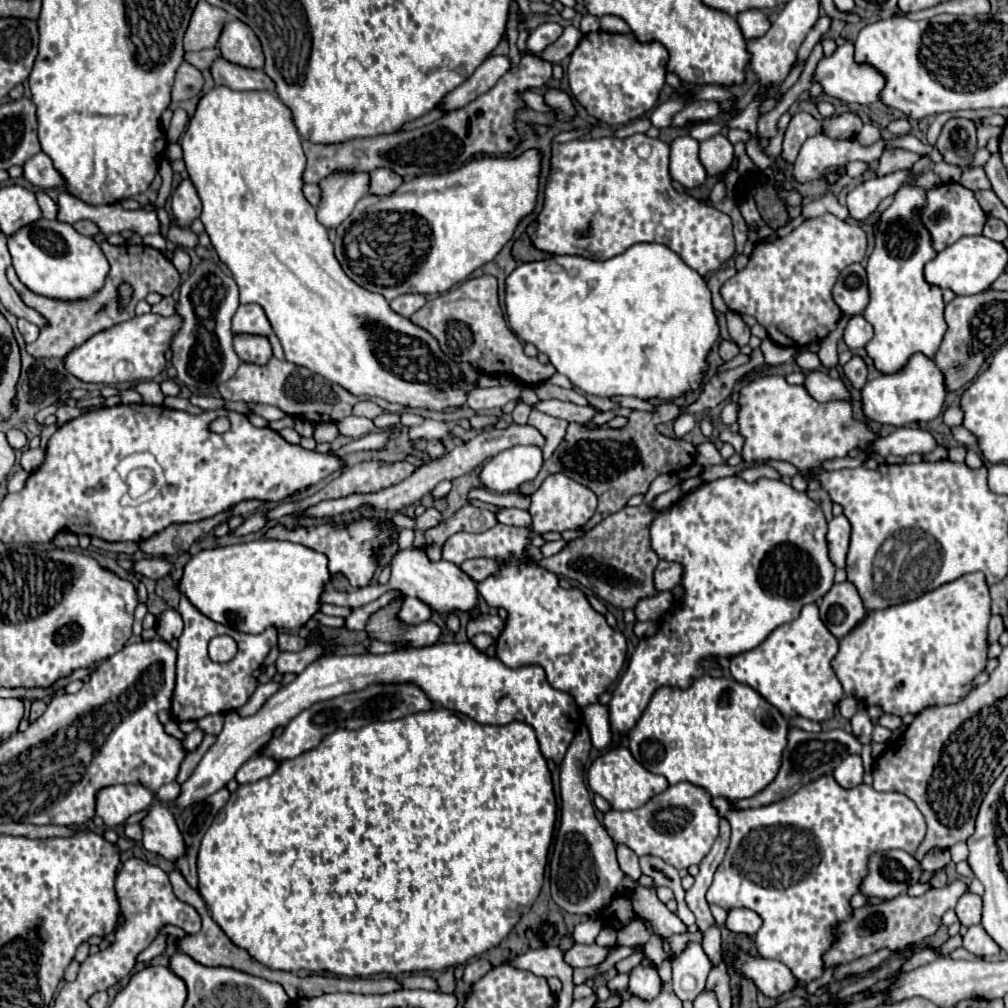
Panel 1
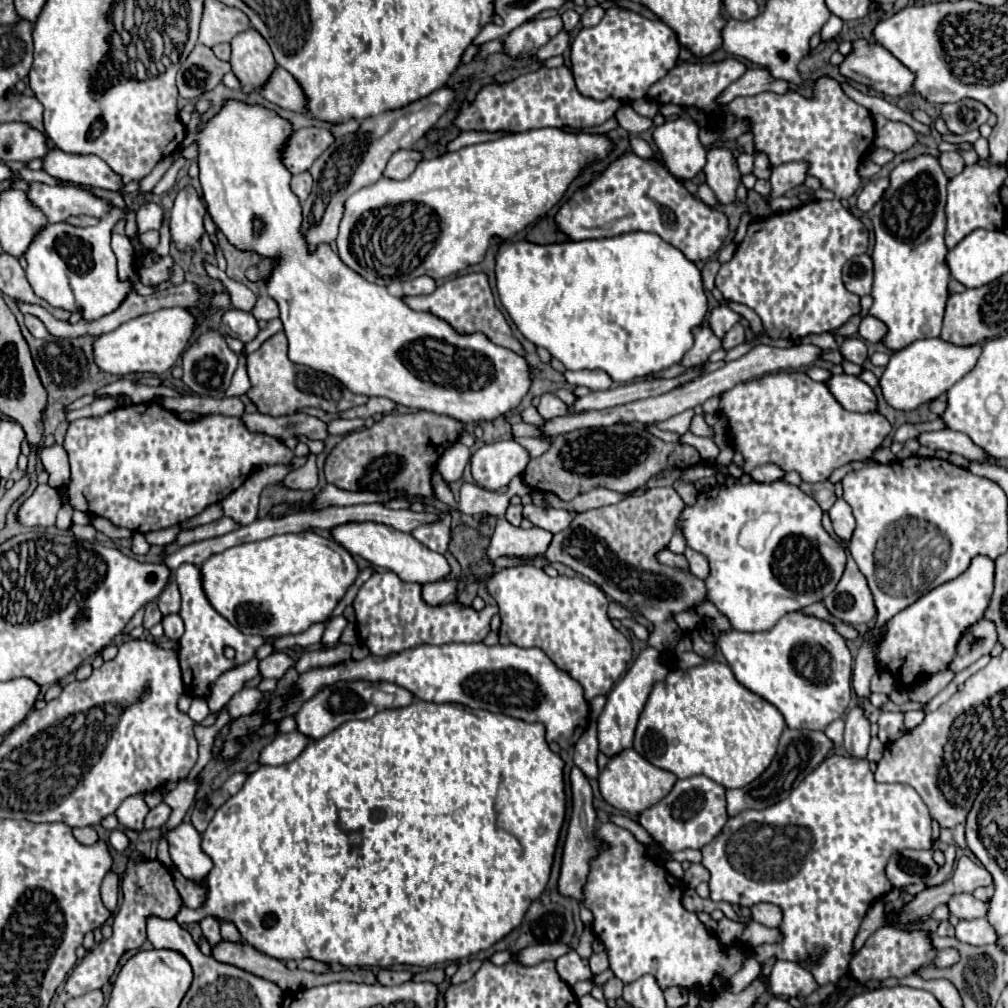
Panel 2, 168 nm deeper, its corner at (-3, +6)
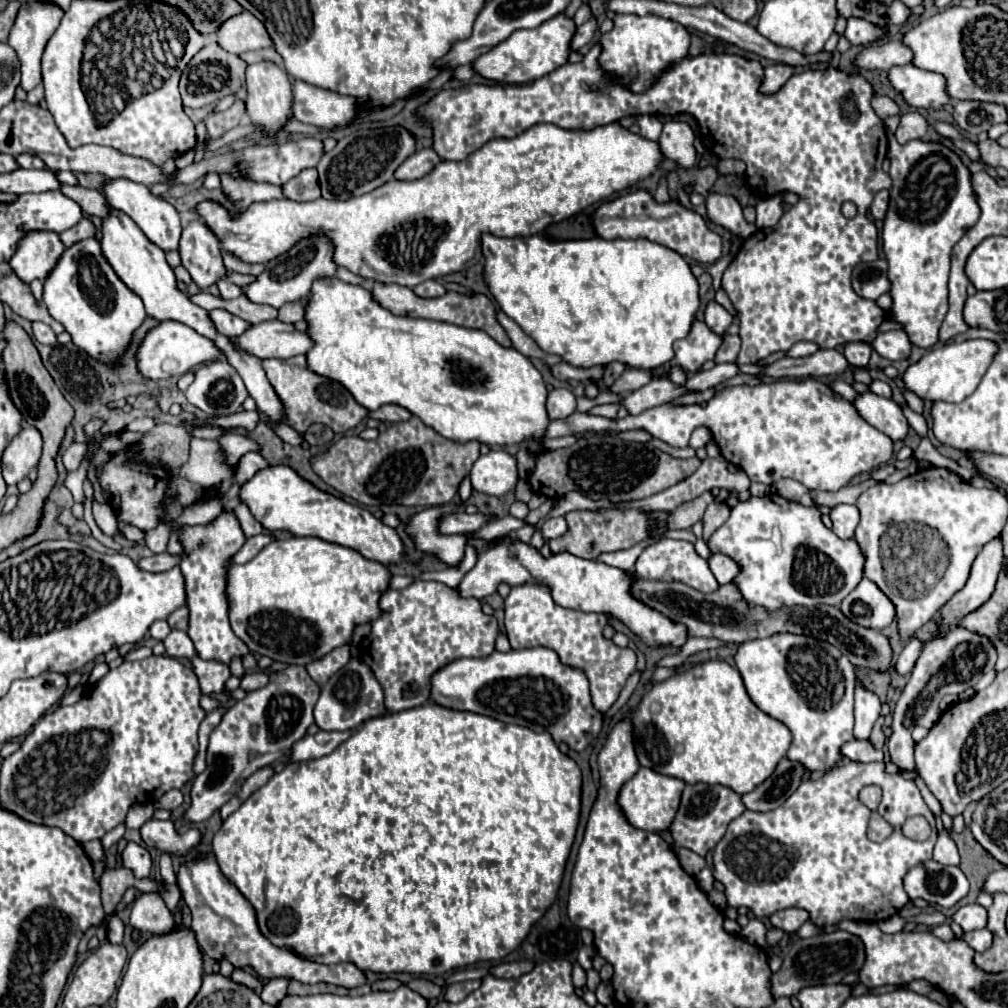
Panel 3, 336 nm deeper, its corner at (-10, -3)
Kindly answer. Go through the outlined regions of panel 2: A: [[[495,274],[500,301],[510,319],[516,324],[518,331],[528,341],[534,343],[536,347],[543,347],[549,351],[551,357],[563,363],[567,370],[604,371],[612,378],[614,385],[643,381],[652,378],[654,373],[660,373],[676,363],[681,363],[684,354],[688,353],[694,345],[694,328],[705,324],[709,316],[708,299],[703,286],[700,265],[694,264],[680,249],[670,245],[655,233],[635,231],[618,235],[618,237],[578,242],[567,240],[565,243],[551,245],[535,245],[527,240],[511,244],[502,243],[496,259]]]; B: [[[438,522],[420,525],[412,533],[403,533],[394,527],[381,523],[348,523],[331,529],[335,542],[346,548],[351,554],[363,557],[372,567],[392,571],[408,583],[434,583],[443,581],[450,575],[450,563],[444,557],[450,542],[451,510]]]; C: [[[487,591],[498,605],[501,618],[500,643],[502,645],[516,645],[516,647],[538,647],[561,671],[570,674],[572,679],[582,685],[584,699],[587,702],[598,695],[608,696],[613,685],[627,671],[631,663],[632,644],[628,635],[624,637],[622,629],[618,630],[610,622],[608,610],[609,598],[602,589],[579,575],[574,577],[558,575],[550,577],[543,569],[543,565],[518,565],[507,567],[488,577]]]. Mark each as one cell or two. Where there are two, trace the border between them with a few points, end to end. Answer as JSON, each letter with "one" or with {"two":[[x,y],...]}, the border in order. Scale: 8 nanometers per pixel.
{"A":"one","B":{"two":[[410,534],[431,550],[435,550],[442,555]]},"C":"one"}

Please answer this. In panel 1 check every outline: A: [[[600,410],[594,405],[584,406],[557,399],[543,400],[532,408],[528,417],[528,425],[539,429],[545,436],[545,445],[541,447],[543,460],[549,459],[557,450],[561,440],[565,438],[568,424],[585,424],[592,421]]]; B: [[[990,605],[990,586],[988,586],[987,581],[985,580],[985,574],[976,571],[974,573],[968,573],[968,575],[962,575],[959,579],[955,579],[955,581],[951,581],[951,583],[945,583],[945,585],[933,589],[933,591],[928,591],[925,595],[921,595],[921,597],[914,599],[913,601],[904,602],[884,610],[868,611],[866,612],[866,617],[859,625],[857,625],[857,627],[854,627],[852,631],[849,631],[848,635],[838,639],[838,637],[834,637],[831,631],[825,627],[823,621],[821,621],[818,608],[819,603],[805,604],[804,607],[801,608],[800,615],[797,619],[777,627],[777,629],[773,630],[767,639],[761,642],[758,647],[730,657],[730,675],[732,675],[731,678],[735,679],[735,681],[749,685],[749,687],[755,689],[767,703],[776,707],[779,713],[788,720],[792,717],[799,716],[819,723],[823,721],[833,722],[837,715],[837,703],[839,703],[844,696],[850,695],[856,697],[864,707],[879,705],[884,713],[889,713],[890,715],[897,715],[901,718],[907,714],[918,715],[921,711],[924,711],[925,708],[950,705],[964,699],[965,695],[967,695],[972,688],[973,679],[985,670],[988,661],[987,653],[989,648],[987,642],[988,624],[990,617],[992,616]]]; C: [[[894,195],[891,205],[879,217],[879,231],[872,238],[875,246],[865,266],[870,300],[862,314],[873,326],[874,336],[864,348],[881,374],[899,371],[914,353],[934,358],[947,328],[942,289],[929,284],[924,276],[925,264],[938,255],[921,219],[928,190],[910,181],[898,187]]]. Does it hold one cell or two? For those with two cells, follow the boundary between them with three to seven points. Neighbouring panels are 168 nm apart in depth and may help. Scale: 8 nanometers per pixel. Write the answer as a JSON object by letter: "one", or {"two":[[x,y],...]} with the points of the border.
{"A":{"two":[[537,407],[547,414],[563,418],[568,423]]},"B":{"two":[[840,639],[838,650],[831,659],[831,665],[844,695]]},"C":"one"}

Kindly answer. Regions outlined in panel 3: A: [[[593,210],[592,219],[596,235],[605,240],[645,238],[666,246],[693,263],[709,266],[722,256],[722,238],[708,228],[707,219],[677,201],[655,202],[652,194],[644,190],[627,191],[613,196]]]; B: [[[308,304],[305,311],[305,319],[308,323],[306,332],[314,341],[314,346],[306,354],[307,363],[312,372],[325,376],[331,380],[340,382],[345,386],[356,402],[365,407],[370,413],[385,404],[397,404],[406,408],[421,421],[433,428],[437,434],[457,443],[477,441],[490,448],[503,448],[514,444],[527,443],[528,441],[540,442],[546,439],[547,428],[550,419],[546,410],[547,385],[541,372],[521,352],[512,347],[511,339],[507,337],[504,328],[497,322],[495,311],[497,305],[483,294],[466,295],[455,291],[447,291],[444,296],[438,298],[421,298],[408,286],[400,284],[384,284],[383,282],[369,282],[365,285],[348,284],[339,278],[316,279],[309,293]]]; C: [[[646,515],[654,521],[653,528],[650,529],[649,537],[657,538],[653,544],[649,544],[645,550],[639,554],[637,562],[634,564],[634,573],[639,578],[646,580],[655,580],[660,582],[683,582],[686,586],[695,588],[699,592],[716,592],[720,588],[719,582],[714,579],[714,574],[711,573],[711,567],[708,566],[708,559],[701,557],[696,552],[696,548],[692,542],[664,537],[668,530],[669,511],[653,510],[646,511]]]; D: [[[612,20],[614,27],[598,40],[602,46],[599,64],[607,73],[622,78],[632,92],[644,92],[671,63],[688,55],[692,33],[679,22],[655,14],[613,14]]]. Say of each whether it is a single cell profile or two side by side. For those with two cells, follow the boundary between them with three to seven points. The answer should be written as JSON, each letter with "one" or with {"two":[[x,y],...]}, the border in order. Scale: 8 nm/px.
{"A":"one","B":{"two":[[368,287],[370,295],[395,315],[436,319],[482,329],[500,345],[511,347]]},"C":"one","D":"one"}

